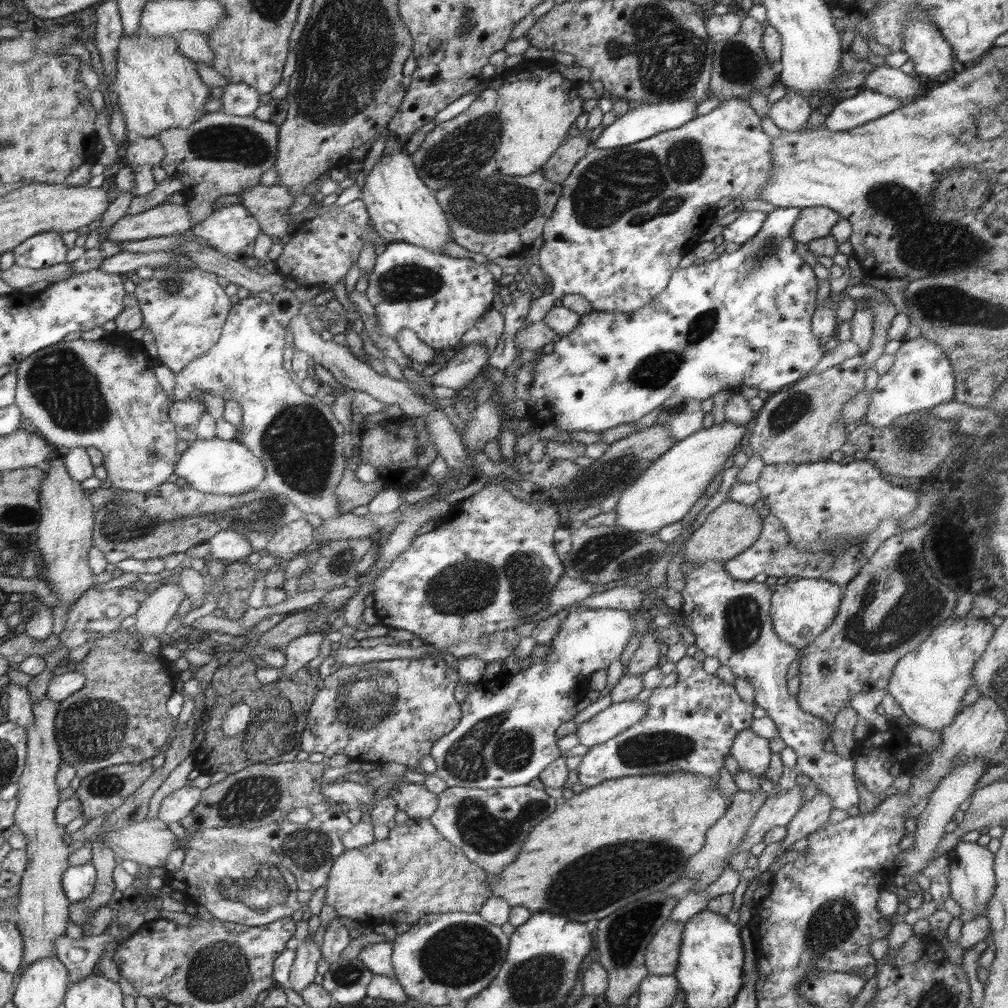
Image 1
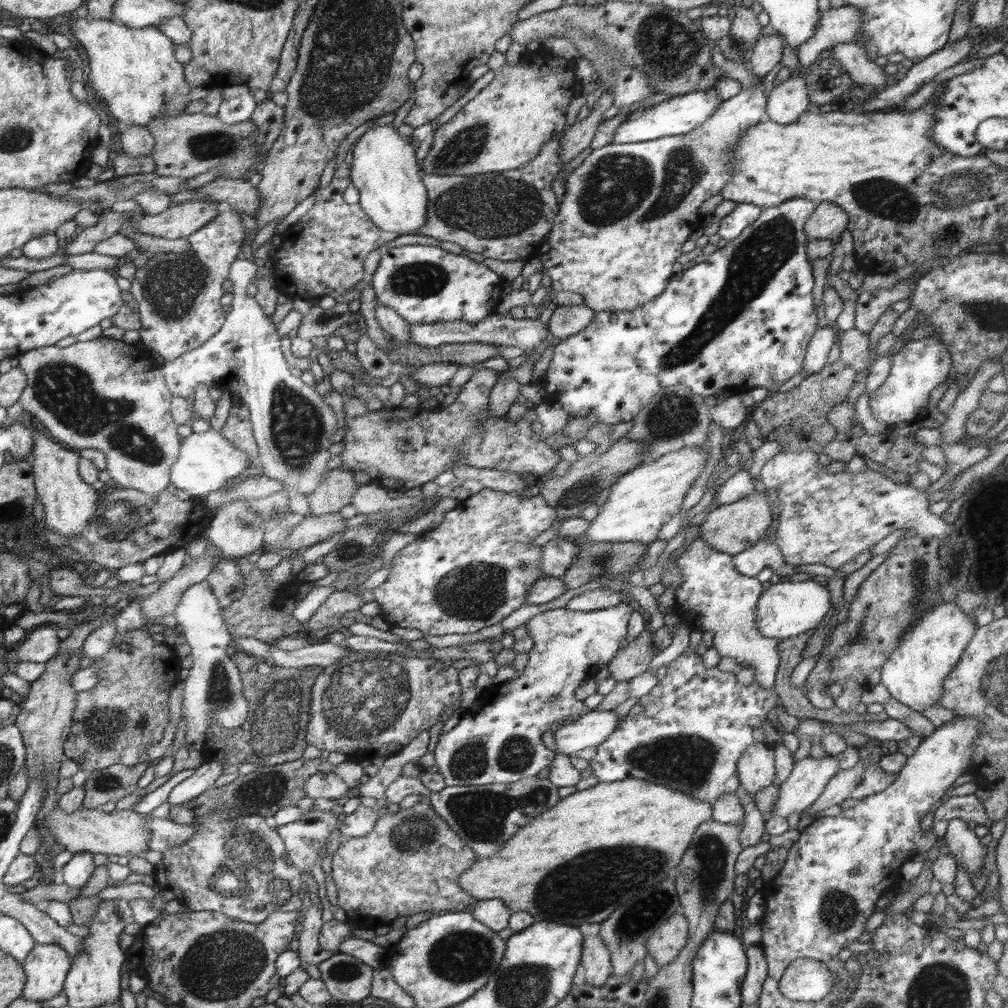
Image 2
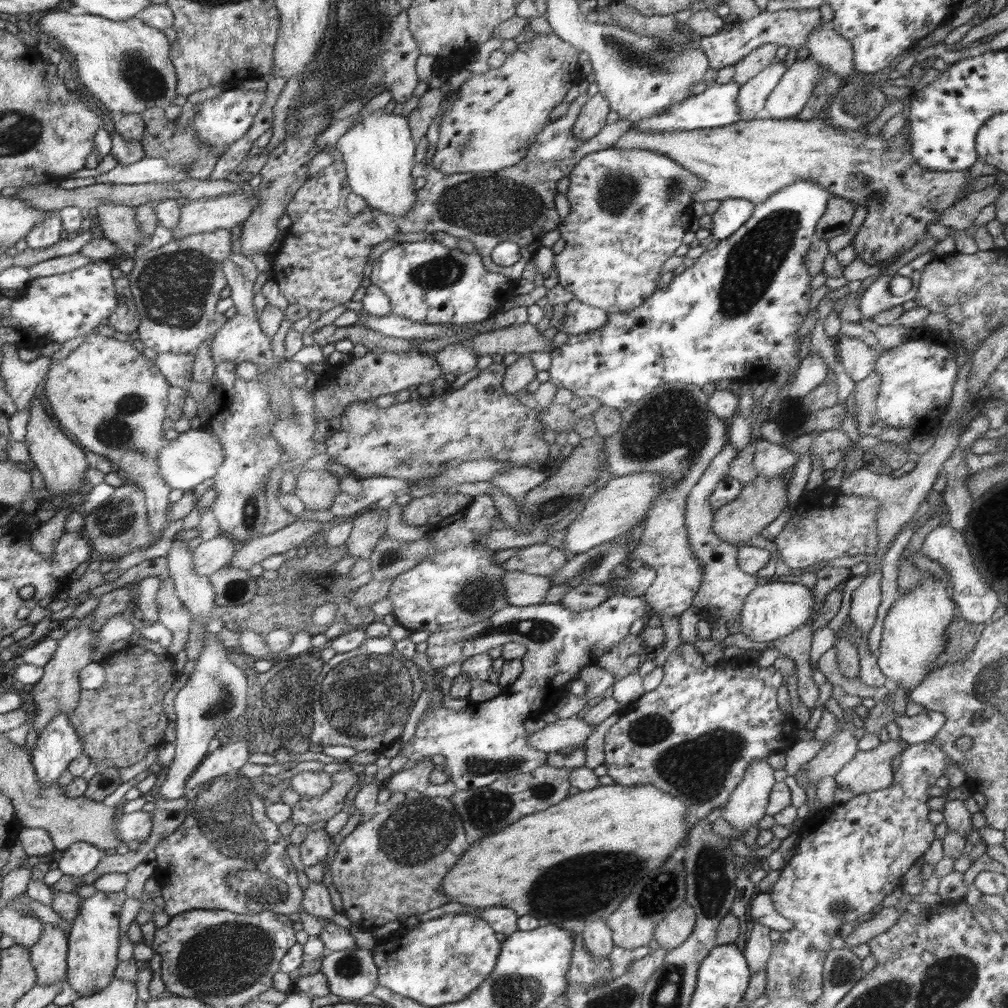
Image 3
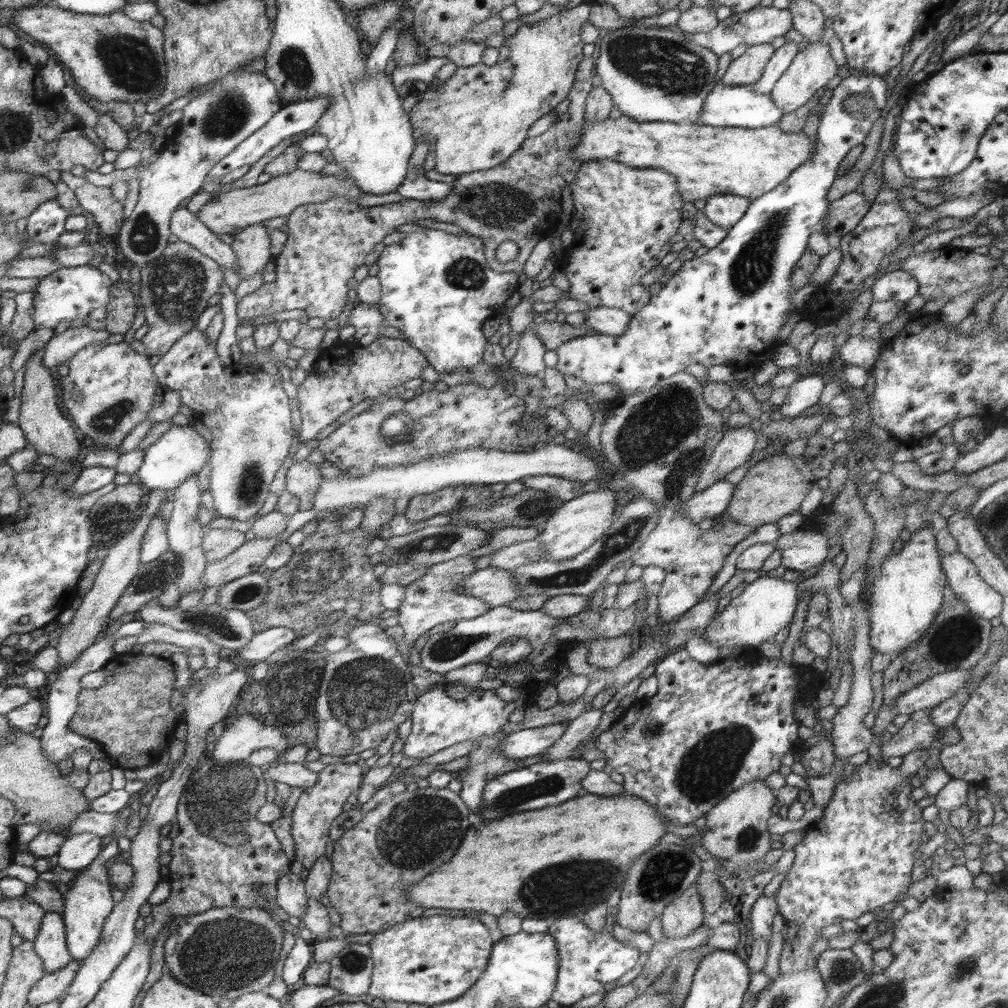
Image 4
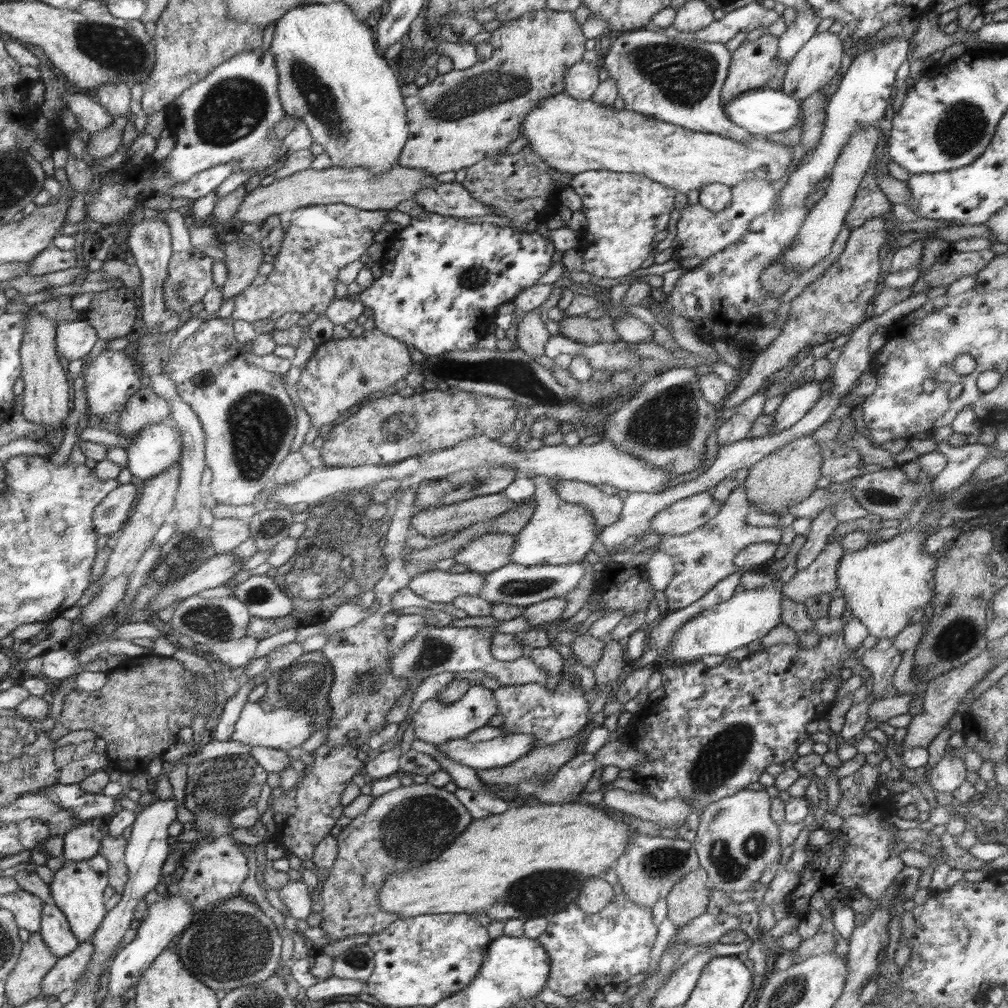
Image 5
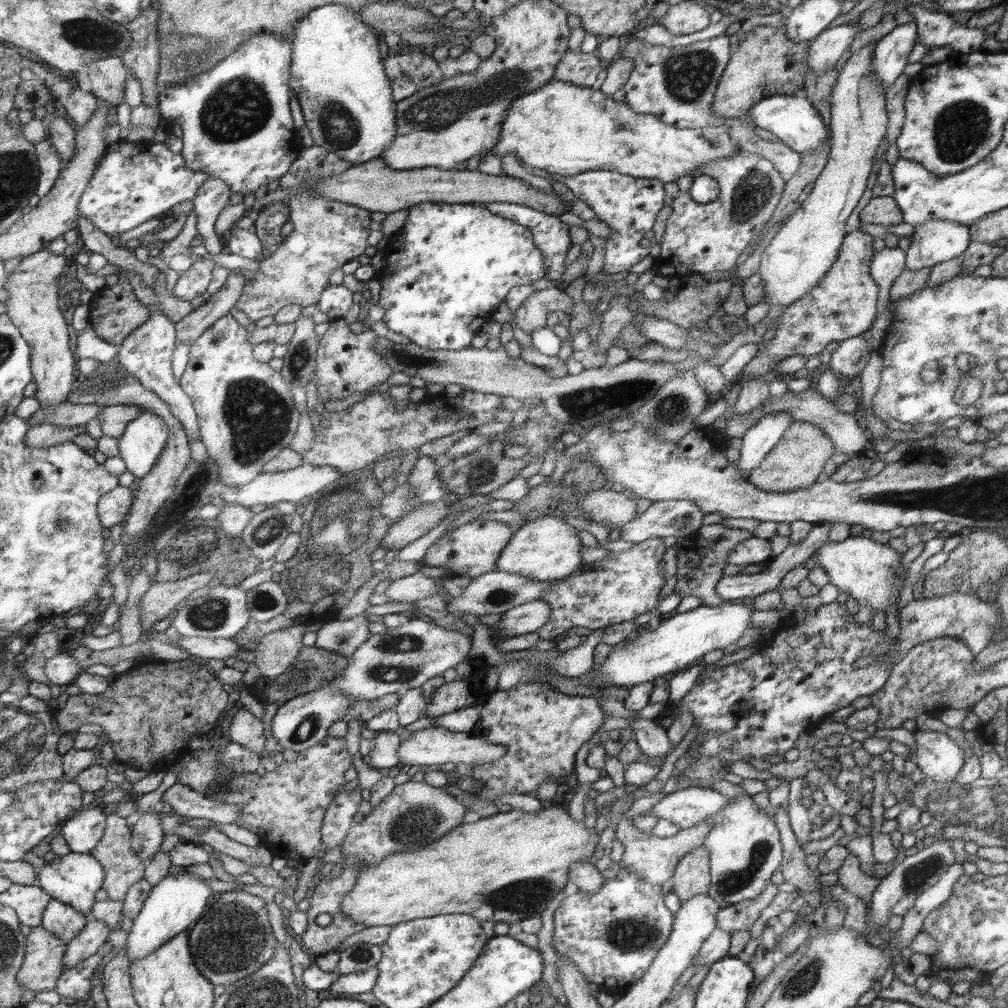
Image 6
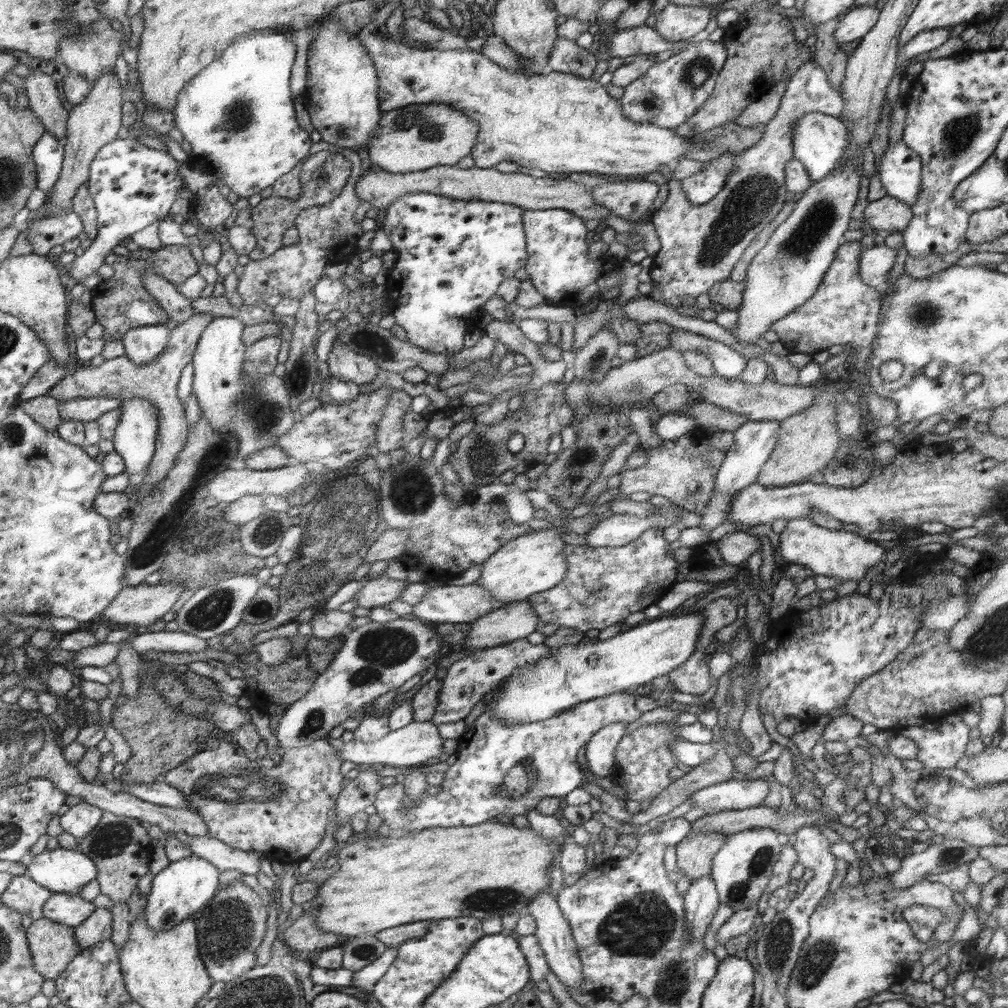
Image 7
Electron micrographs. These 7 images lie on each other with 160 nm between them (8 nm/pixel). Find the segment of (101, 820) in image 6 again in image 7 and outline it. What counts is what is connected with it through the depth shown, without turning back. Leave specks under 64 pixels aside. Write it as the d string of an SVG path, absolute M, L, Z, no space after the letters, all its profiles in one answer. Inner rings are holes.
M80 802L60 816L60 825L64 832L82 840L98 826L103 815L104 811L99 807L92 806L91 803Z

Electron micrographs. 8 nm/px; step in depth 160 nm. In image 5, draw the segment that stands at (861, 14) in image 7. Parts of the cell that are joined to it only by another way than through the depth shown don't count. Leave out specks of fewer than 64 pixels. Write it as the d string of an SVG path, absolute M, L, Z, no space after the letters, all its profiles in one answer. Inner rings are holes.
M825 31L815 35L799 50L799 53L787 64L782 90L794 97L798 104L808 96L824 90L832 78L836 76L846 53L847 43L840 41L838 34Z

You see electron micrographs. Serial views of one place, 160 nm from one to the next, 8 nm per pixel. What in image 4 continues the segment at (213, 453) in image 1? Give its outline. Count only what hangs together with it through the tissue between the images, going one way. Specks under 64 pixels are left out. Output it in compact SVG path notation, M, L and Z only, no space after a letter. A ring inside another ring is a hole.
M173 424L162 437L144 451L145 457L136 476L142 484L151 490L160 488L173 492L178 489L188 478L198 474L204 464L209 462L212 451L206 440L191 426L176 426Z

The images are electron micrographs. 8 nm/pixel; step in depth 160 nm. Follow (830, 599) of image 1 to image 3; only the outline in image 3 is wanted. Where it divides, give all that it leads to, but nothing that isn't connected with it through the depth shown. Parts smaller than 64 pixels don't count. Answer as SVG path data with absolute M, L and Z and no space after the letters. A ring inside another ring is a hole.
M768 581L746 597L741 610L741 632L758 642L775 641L802 626L812 616L813 589L800 583Z

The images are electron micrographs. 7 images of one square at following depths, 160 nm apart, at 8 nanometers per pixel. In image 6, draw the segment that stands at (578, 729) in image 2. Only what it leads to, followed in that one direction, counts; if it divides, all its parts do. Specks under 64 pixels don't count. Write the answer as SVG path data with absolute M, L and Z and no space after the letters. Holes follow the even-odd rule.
M431 726L412 732L410 739L401 741L398 764L411 766L413 769L416 766L430 766L432 768L435 765L446 763L466 764L474 767L474 765L490 763L504 756L504 753L505 746L500 743L488 742L485 738L475 737L470 732L454 732L440 726Z

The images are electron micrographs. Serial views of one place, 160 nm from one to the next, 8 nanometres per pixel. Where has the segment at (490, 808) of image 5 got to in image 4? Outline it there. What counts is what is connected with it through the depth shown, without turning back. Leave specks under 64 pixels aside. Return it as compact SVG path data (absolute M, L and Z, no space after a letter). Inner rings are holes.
M434 688L419 696L412 712L411 734L406 738L403 750L406 758L426 758L459 742L471 741L477 744L468 755L468 769L461 772L459 780L462 790L459 796L472 811L482 808L482 796L488 774L500 777L517 770L522 759L509 759L497 746L507 737L501 730L506 726L510 713L520 708L518 703L509 703L496 696L495 691L475 690L468 698L457 701L445 688Z

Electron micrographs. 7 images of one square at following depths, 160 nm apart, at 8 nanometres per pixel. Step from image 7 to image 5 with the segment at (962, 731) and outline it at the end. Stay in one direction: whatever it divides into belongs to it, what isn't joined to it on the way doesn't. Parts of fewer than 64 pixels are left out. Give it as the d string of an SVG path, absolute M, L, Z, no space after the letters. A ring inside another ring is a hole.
M944 753L944 757L932 767L930 785L937 793L952 793L966 781L967 767L964 761Z

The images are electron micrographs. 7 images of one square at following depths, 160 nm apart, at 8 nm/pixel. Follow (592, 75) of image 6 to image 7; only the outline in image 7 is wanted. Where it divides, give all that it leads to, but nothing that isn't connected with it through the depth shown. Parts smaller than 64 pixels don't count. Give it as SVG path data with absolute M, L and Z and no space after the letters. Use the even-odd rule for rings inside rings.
M559 36L548 59L548 70L590 79L592 74L594 74L597 62L598 60L594 57L594 49L584 49L576 45L576 40L568 40Z

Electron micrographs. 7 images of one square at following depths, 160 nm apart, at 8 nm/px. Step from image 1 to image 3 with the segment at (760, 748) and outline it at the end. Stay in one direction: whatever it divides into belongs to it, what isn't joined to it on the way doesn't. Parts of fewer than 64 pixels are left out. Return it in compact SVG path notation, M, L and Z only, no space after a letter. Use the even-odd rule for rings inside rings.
M766 759L752 762L744 778L722 806L720 818L724 818L740 834L758 827L759 820L766 816L766 806L776 783L774 768Z

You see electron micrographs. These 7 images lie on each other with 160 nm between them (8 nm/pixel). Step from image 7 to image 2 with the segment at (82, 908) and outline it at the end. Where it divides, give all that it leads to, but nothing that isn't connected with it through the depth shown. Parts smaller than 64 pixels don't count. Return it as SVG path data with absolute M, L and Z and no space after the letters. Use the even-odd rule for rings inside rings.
M36 944L22 963L27 982L22 997L34 1002L58 996L66 986L71 955L57 944Z

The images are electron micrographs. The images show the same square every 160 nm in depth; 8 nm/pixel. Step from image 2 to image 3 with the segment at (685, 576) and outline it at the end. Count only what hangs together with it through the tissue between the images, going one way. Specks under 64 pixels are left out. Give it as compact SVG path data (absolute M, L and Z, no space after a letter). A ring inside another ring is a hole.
M728 441L722 450L712 459L712 462L705 468L702 478L693 486L688 494L685 523L688 533L688 540L693 556L704 569L704 578L696 591L691 606L702 608L708 611L715 608L718 616L724 620L727 628L729 622L741 622L741 610L746 597L758 584L757 575L746 575L737 564L737 547L722 540L713 530L714 508L711 506L709 496L715 491L716 485L726 477L726 471L730 463L740 451L736 451L732 443Z

